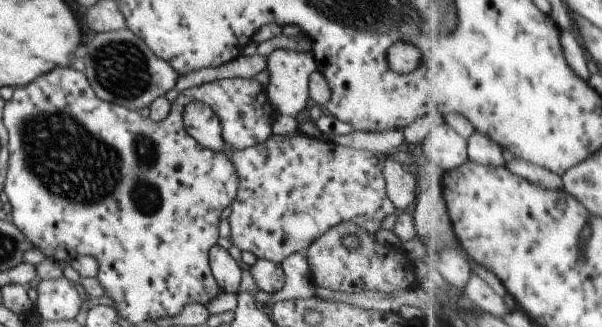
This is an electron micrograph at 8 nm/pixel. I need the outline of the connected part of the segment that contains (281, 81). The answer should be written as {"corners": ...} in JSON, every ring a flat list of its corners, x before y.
{"corners":[[277,48,264,59,267,62,267,78,269,78,267,86,265,86,265,93,275,116,296,119,303,111,309,110,311,103,309,101,308,78,309,74,317,69,312,55]]}

